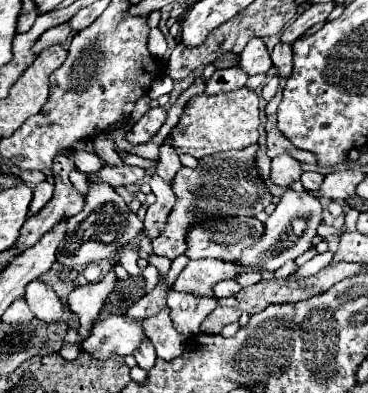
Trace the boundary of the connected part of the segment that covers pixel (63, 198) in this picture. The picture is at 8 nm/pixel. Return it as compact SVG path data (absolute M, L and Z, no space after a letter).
M62 152L54 160L54 196L52 200L32 218L28 218L22 226L22 234L16 242L20 250L34 246L42 234L52 230L58 222L78 214L84 206L84 194L74 188L69 180L69 174L76 169L73 161L73 152Z

